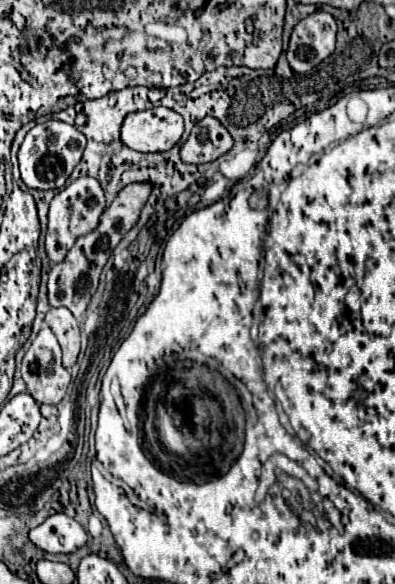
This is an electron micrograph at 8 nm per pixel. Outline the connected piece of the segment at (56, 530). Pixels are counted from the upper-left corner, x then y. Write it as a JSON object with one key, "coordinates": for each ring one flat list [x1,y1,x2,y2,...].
{"coordinates":[[54,513,30,531,30,539,46,553,72,553,86,545,86,531,66,513]]}

